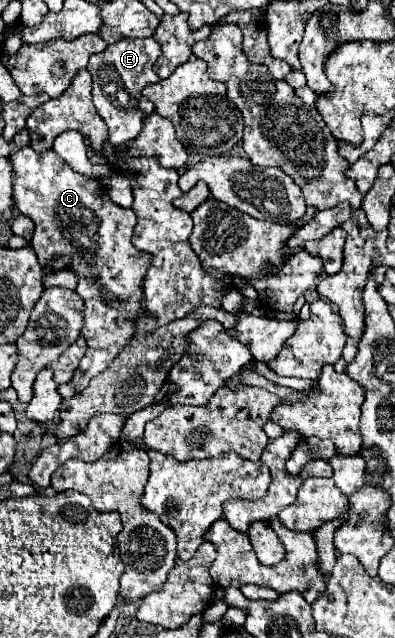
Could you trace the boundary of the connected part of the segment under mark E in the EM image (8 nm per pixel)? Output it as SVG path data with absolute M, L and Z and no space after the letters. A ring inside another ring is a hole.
M118 39L108 45L102 53L90 55L88 71L92 75L92 99L96 111L108 125L110 141L114 147L122 149L128 141L132 141L142 127L142 117L154 111L154 103L142 95L142 89L148 83L158 83L160 77L152 71L156 59L160 57L160 45L150 39Z

